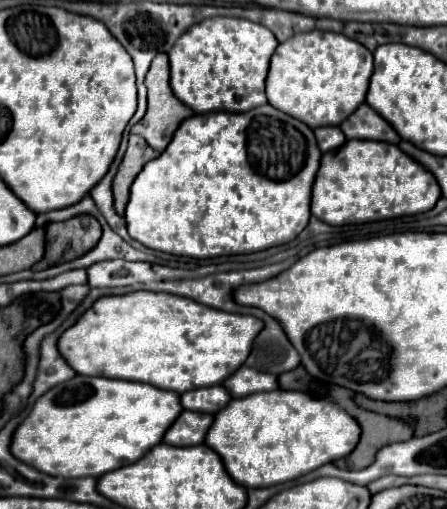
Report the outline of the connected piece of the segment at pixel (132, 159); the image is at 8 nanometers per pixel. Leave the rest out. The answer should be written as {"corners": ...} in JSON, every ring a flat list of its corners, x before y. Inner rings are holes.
{"corners":[[130,135,130,143,128,149,124,153,124,159,118,167,118,173,114,177,112,183,112,191,114,191,114,209,118,215,124,215,128,197,130,197,130,185,136,179,136,175,142,171,142,167,156,159,158,151,150,149,150,145,146,145,146,141,138,135]]}

